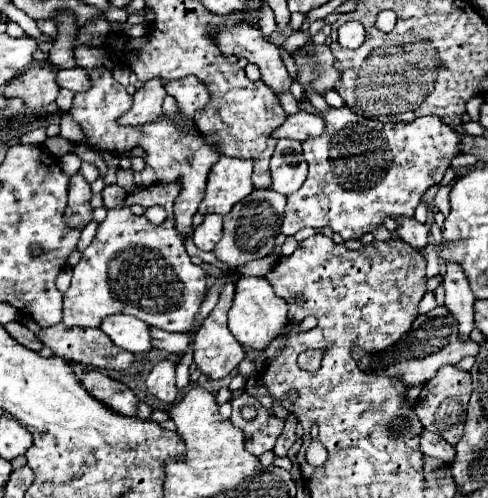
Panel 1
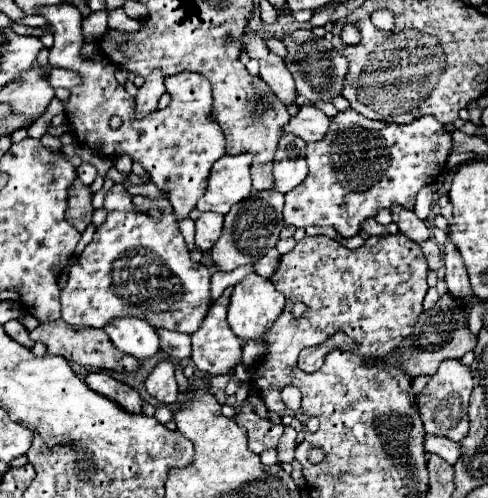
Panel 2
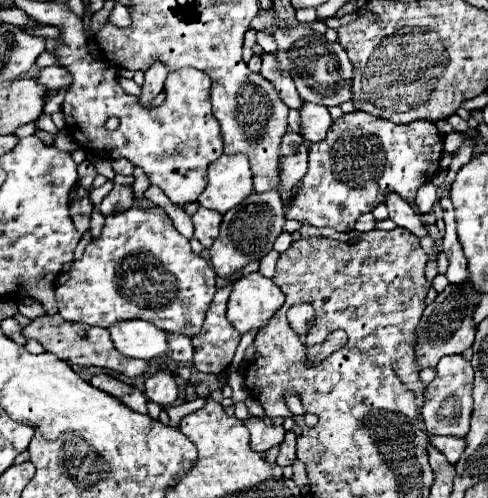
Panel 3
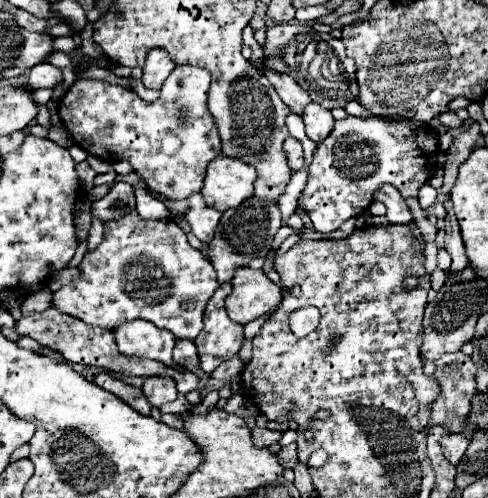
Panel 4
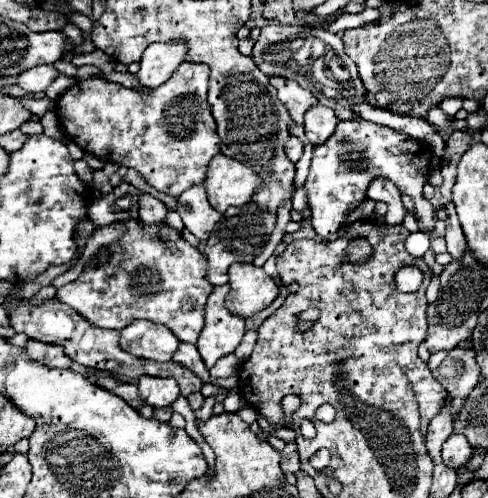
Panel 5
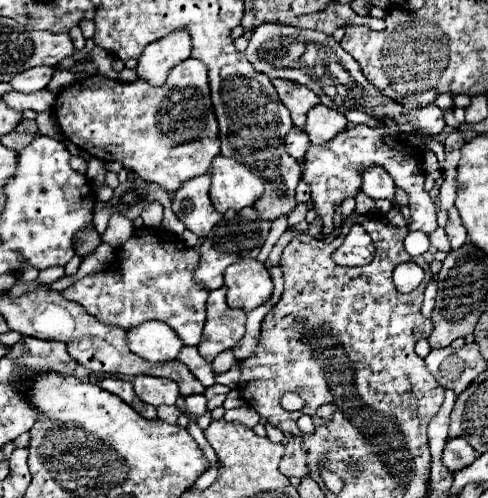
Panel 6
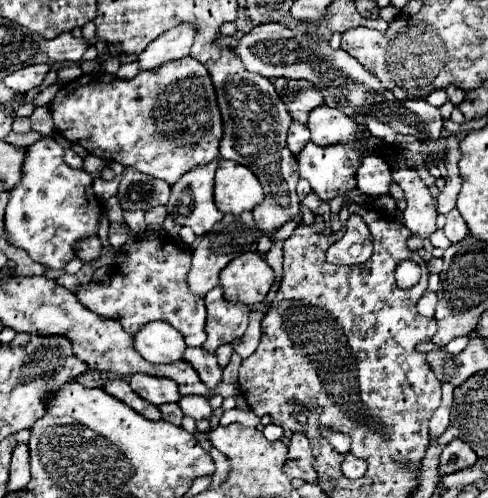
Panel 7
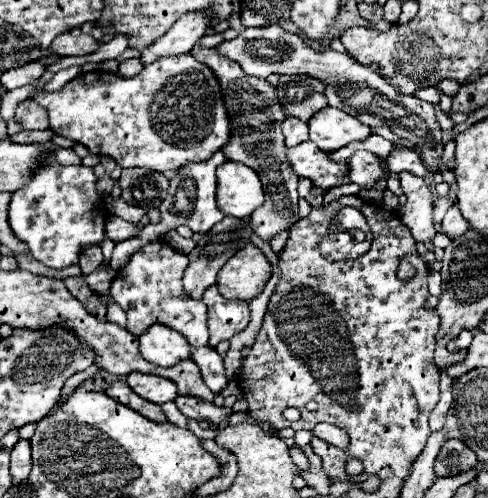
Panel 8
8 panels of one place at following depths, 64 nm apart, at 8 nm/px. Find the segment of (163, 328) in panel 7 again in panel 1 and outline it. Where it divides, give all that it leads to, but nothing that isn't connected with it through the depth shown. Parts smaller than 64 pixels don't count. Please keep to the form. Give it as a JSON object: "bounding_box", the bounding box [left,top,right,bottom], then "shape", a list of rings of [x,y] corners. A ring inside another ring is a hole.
{"bounding_box":[100,314,152,358],"shape":[[[126,314],[108,316],[100,328],[104,330],[104,334],[110,336],[110,340],[116,346],[132,352],[138,358],[152,352],[150,328],[142,320],[136,320],[134,316],[126,316]]]}

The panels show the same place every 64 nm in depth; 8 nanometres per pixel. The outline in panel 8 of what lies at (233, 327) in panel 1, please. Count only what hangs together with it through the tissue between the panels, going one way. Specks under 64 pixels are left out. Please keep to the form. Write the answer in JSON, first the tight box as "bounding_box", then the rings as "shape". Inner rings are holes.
{"bounding_box":[218,242,272,300],"shape":[[[248,242],[218,272],[218,288],[228,300],[250,300],[264,290],[270,274],[272,268],[264,252]]]}

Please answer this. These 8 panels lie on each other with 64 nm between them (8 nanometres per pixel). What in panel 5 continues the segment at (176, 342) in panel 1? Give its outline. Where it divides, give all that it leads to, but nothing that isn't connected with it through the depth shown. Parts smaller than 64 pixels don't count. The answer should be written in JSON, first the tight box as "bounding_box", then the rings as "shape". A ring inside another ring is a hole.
{"bounding_box":[172,342,212,384],"shape":[[[182,342],[172,360],[178,362],[178,364],[184,364],[188,370],[192,370],[196,376],[200,376],[200,380],[202,380],[204,384],[208,384],[208,382],[212,380],[208,368],[206,368],[206,364],[204,364],[204,360],[200,358],[200,354],[198,354],[198,350],[196,350],[196,346]]]}

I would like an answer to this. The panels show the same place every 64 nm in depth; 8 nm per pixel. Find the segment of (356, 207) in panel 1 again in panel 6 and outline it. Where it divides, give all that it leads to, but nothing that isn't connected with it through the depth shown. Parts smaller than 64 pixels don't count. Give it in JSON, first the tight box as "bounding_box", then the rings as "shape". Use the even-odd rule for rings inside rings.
{"bounding_box":[302,124,436,234],"shape":[[[348,124],[348,130],[334,140],[326,142],[324,146],[310,146],[304,156],[304,172],[302,180],[312,190],[312,202],[318,210],[318,216],[322,216],[324,222],[324,234],[332,232],[332,216],[336,204],[340,204],[348,196],[356,196],[362,184],[362,172],[378,164],[386,168],[386,172],[392,176],[394,184],[408,192],[408,208],[410,208],[410,230],[420,230],[424,234],[432,234],[436,224],[436,204],[430,198],[430,194],[424,190],[424,168],[422,168],[422,150],[416,146],[410,146],[406,142],[394,140],[386,136],[382,130],[372,130],[364,124]]]}

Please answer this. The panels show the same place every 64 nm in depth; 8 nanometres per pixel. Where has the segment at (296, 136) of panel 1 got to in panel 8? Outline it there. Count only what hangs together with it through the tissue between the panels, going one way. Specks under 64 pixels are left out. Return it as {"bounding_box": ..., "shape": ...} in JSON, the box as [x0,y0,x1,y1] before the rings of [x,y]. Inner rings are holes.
{"bounding_box":[310,106,370,152],"shape":[[[328,106],[310,120],[310,140],[322,152],[338,150],[354,140],[366,140],[370,134],[370,126],[358,122],[356,116],[350,116],[340,108]]]}

